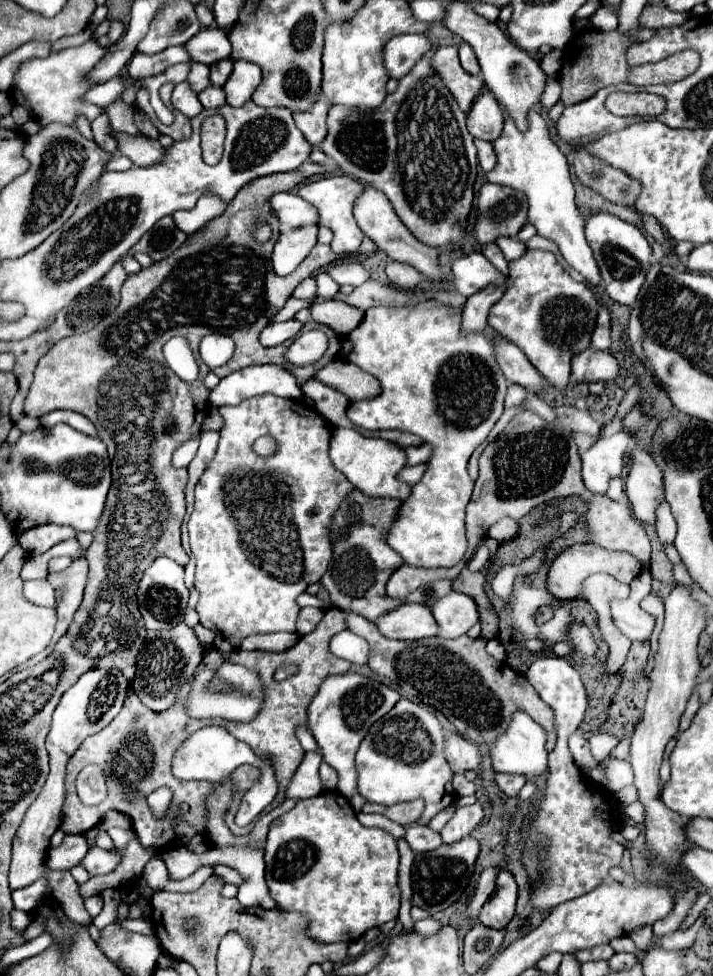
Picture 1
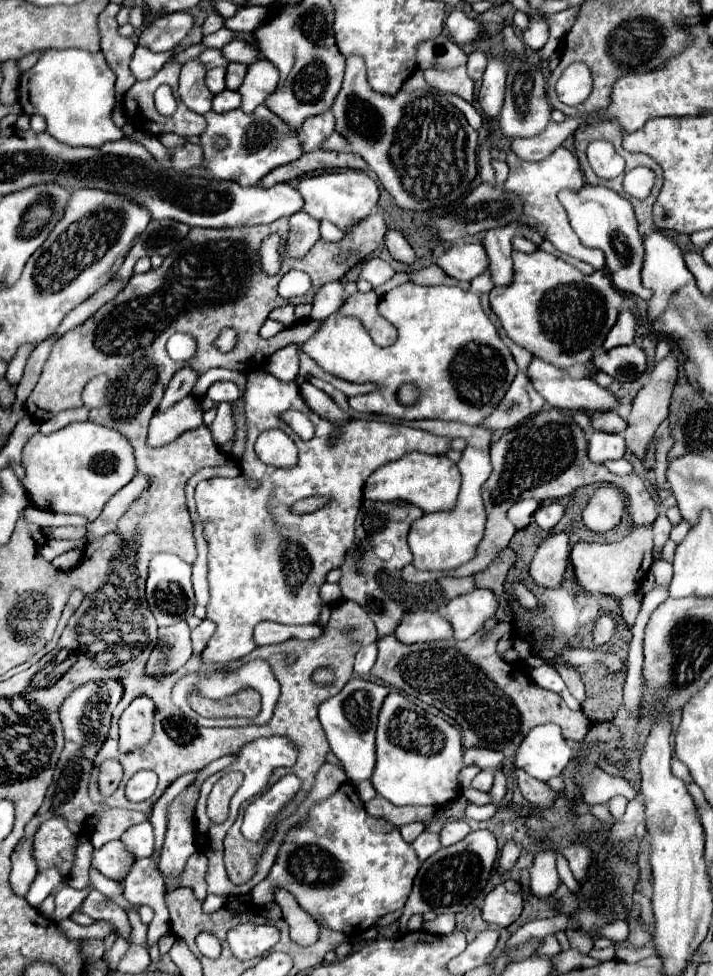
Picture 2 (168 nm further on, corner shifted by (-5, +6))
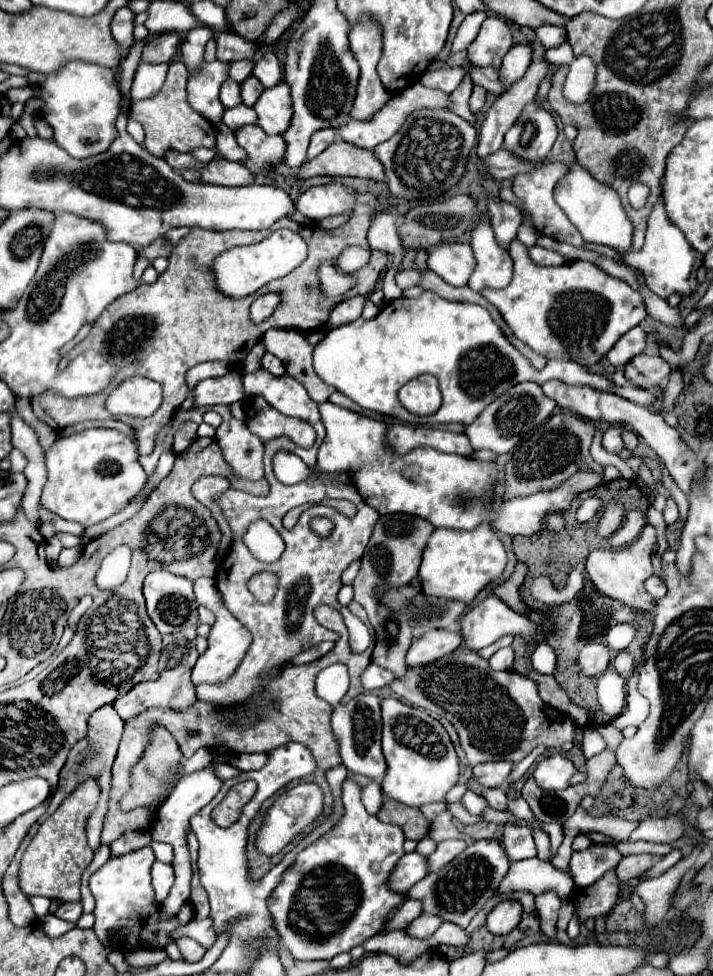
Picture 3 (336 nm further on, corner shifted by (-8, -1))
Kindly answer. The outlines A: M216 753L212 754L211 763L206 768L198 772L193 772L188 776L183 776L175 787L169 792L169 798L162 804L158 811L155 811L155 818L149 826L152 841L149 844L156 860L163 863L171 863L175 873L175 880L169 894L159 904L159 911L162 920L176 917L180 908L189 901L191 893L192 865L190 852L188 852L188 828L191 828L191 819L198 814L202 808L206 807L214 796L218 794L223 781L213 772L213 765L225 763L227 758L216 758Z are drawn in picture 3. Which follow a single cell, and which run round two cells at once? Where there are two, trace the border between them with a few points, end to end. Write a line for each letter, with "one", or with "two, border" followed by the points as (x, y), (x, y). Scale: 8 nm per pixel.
A: two, border (152, 840), (166, 842), (171, 847), (171, 863)

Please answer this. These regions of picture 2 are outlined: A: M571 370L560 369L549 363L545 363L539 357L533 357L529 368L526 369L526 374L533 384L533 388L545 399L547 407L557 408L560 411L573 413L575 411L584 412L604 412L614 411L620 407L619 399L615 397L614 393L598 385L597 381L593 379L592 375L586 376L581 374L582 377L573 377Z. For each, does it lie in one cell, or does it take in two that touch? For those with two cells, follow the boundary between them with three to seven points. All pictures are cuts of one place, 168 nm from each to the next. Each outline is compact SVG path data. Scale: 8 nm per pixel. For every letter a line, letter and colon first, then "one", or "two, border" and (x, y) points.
A: one

